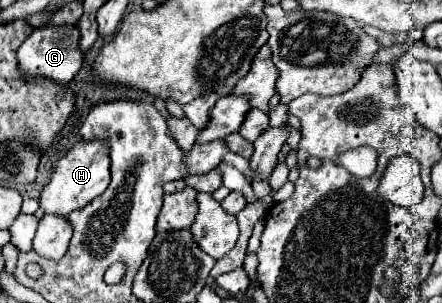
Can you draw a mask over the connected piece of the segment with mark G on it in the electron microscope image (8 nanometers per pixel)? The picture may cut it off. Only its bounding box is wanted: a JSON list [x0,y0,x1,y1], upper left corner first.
[18,25,82,85]

